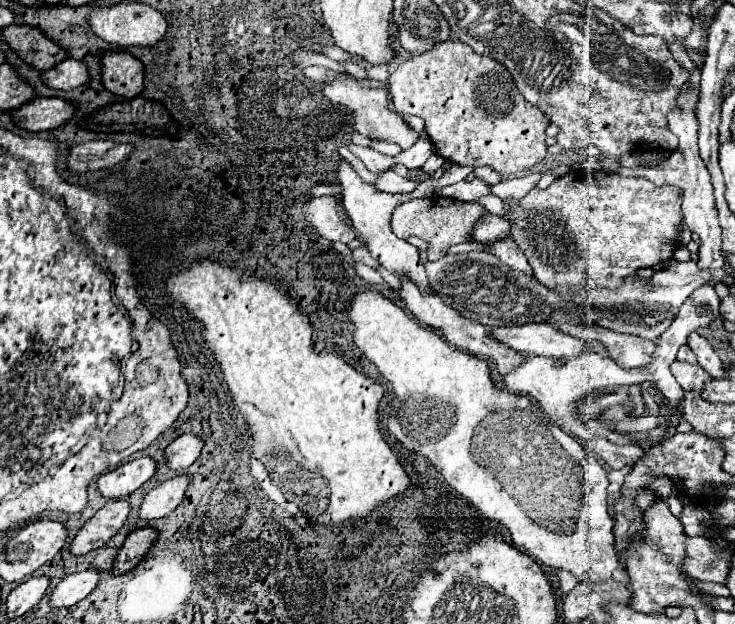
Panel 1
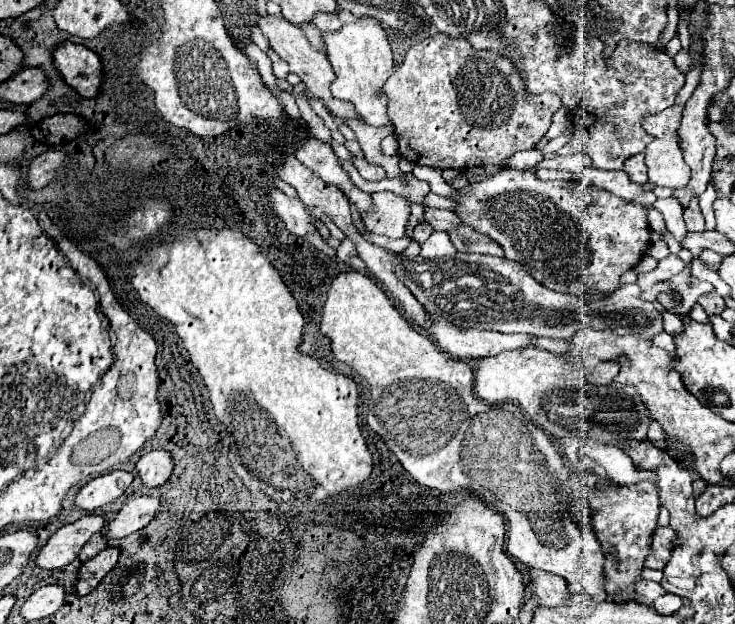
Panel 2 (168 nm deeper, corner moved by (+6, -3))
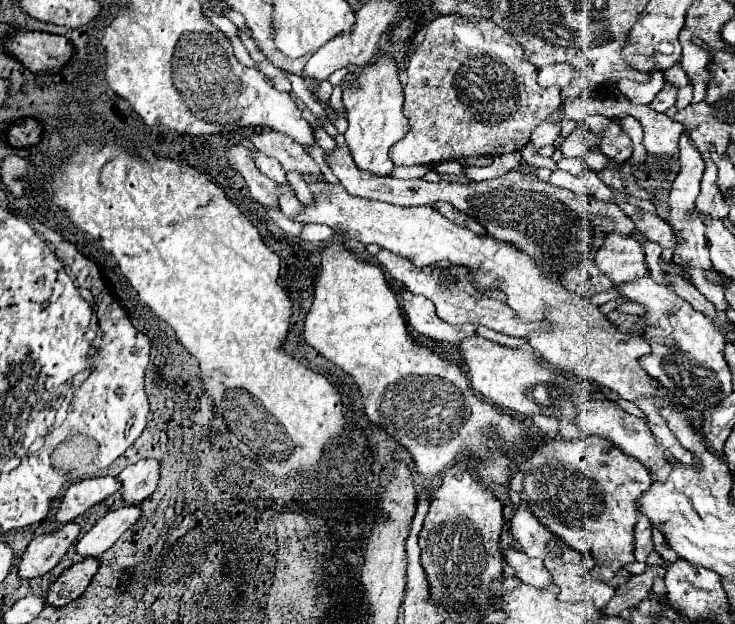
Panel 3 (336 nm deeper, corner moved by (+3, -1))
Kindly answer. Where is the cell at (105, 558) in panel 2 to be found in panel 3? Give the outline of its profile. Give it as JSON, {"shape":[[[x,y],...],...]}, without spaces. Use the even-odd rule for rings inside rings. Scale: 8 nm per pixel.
{"shape":[[[83,559],[83,561],[75,563],[75,565],[71,565],[69,569],[65,569],[55,579],[55,583],[47,589],[45,605],[63,607],[69,601],[77,599],[85,591],[85,587],[91,583],[91,579],[97,573],[97,569],[99,569],[97,559]]]}

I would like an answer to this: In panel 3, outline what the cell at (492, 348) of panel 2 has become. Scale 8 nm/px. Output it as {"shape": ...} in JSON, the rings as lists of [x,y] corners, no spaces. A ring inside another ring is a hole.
{"shape":[[[403,289],[401,305],[405,309],[409,325],[425,337],[431,337],[435,341],[449,341],[449,343],[457,345],[457,343],[461,343],[461,339],[475,335],[477,325],[449,325],[449,323],[441,321],[435,313],[433,303],[423,295],[415,295],[415,293]]]}

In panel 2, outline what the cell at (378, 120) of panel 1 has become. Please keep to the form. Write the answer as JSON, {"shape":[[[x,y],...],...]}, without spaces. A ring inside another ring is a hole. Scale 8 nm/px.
{"shape":[[[270,15],[270,17],[258,17],[258,27],[260,27],[260,31],[270,39],[272,49],[290,65],[290,73],[300,75],[300,79],[302,79],[302,83],[306,85],[308,93],[310,93],[312,97],[320,99],[320,101],[326,105],[326,109],[330,111],[332,117],[338,117],[338,119],[342,119],[342,121],[346,121],[346,119],[360,119],[358,113],[356,113],[356,109],[354,109],[354,105],[350,105],[350,101],[342,101],[342,99],[332,97],[330,85],[334,83],[334,69],[332,69],[328,57],[326,57],[324,53],[318,53],[318,51],[308,43],[308,39],[304,37],[304,33],[302,33],[298,27],[288,25],[286,19],[282,19],[282,17],[272,17],[272,15]]]}

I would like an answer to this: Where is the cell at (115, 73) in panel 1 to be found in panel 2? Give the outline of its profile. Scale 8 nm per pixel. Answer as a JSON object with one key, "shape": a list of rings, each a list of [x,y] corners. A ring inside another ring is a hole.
{"shape":[[[64,43],[54,49],[54,61],[66,83],[82,97],[94,99],[102,93],[104,67],[98,53],[86,49],[84,45]]]}

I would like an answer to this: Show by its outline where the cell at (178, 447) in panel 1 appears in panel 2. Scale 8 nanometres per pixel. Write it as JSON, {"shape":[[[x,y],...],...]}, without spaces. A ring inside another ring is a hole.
{"shape":[[[156,449],[146,453],[138,463],[136,463],[138,475],[146,487],[158,487],[168,481],[174,469],[174,459],[166,449]]]}

